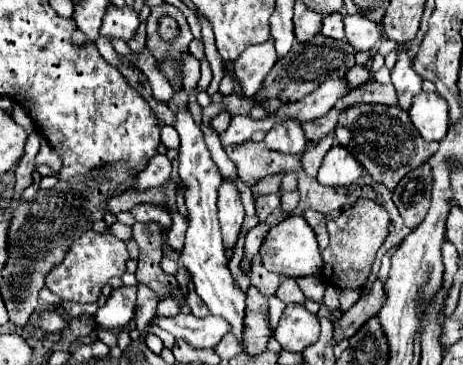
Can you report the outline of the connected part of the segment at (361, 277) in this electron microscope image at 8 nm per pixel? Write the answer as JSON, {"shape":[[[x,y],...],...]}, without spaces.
{"shape":[[[360,197],[352,207],[342,209],[334,219],[328,221],[330,245],[322,251],[322,279],[338,289],[362,289],[370,275],[374,257],[388,235],[388,225],[388,211],[382,205],[372,203],[372,199]]]}

